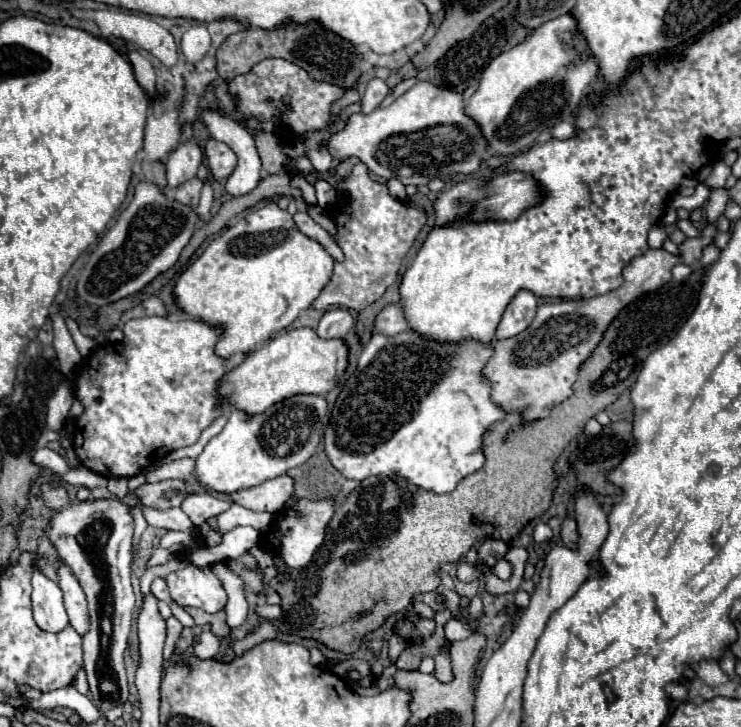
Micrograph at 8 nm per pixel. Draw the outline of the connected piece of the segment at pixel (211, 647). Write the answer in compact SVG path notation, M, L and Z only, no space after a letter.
M204 631L200 635L200 643L192 647L192 651L198 659L210 659L218 653L218 649L220 649L220 639L214 637L210 631Z

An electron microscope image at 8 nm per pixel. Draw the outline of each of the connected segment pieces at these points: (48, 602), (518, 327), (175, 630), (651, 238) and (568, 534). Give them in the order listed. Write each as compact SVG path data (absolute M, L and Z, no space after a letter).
M42 571L32 573L34 585L34 619L40 629L58 633L68 625L68 615L62 603L60 587Z
M526 289L518 291L514 299L508 303L500 319L500 325L496 329L496 339L508 339L522 333L532 323L536 315L536 305L538 305L538 299L534 293Z
M170 617L170 619L166 621L166 631L168 631L168 635L166 635L164 657L166 657L166 661L172 661L174 645L176 645L176 641L180 639L180 633L182 633L182 625L180 625L180 621L178 621L178 619L174 619L174 617Z
M662 223L654 225L654 229L650 229L650 235L648 235L648 245L650 245L652 249L660 249L662 243L664 243L664 239L666 239L664 225L662 225Z
M566 517L562 521L562 529L560 529L560 535L562 535L562 541L566 547L574 549L576 547L576 541L578 541L578 533L576 533L576 521L572 517Z

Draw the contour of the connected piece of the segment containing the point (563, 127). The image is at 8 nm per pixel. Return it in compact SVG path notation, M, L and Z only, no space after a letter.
M564 121L550 129L552 137L556 137L556 139L572 139L572 137L576 137L576 131L578 129L576 129L574 123L564 123Z

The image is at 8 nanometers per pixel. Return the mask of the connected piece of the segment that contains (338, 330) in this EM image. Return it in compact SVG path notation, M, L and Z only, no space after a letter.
M338 307L338 309L324 313L316 333L322 339L342 339L352 327L354 327L354 319L352 319L350 311Z

